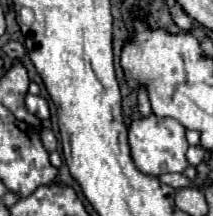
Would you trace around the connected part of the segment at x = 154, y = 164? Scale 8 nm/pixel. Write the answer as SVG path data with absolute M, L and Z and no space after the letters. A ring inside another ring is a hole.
M151 113L147 117L133 119L129 123L129 149L131 149L135 167L141 173L147 173L153 177L157 177L161 173L183 173L189 167L187 157L185 157L185 153L189 149L185 133L187 133L187 129L169 117L161 119Z

